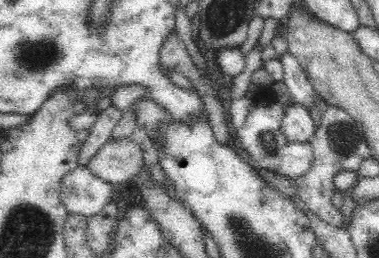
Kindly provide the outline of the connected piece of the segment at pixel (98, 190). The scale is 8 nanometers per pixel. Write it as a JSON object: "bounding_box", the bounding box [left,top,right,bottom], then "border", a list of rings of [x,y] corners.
{"bounding_box":[59,166,114,218],"border":[[[87,166],[64,175],[59,185],[59,197],[70,215],[90,218],[114,196],[113,185],[98,178]]]}

